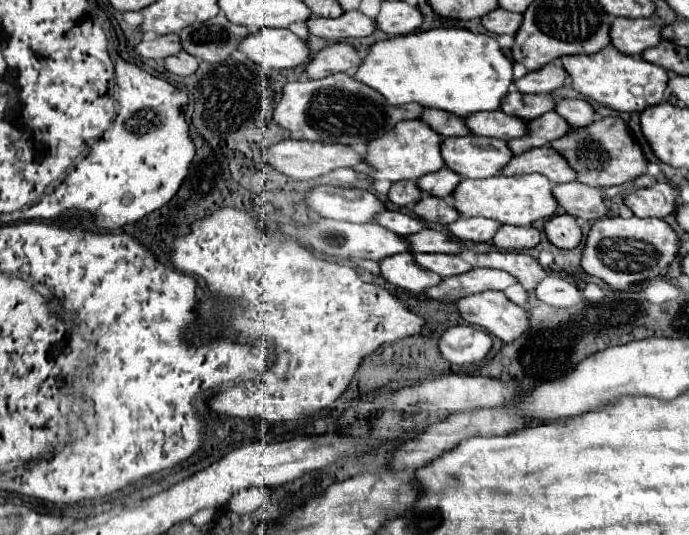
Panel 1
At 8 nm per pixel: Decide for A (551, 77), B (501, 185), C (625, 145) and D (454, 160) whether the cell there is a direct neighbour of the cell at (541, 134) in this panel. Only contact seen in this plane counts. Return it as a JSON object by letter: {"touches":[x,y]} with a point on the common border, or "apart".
{"A":"apart","B":"apart","C":{"touches":[560,137]},"D":{"touches":[510,149]}}

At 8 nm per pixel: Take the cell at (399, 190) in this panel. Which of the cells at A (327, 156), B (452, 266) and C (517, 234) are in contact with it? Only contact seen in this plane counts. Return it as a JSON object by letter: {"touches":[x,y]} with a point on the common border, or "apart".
{"A":"apart","B":"apart","C":"apart"}

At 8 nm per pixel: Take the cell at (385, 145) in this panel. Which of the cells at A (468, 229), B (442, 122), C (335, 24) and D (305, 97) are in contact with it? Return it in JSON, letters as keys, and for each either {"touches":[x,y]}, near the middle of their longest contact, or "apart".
{"A":"apart","B":{"touches":[430,127]},"C":"apart","D":{"touches":[393,127]}}

